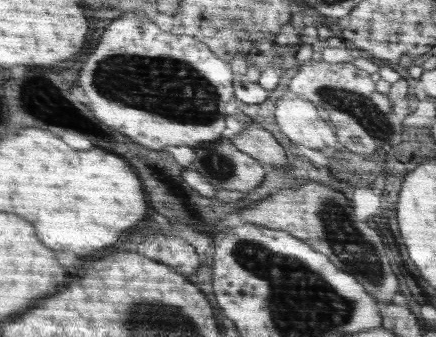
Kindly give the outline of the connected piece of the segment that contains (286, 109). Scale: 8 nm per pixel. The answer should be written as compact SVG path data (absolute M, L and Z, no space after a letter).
M286 93L275 105L275 120L292 143L316 150L341 149L336 131L321 119L316 103L305 97Z

